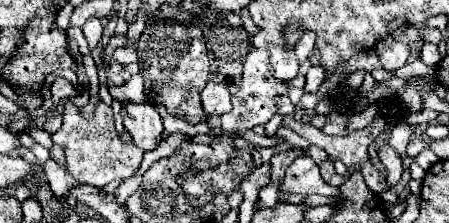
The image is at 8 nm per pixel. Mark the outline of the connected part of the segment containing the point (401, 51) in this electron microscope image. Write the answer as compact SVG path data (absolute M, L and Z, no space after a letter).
M386 38L386 40L380 40L376 48L390 48L390 62L384 64L386 70L396 70L400 66L406 64L406 58L410 54L410 48L406 42L402 40L394 40L394 38Z

